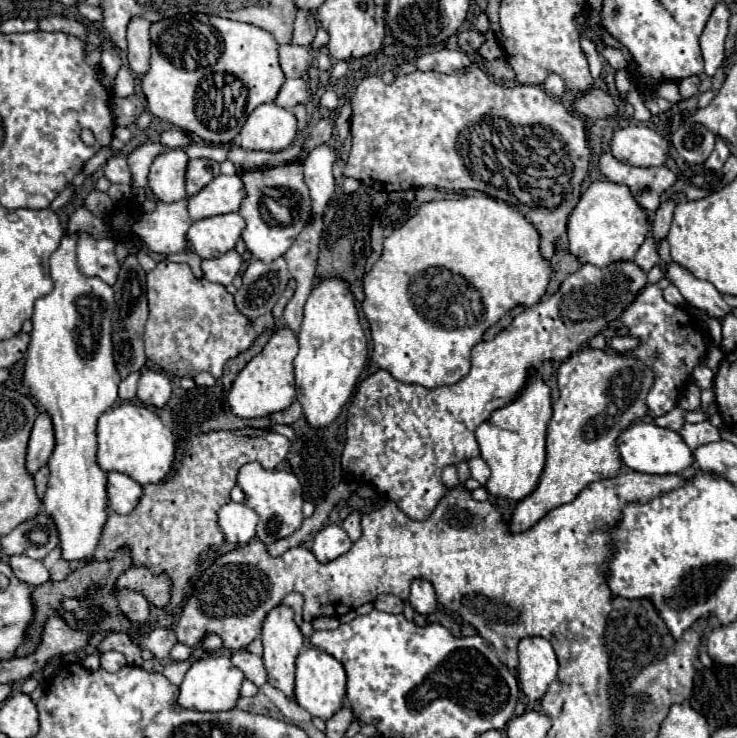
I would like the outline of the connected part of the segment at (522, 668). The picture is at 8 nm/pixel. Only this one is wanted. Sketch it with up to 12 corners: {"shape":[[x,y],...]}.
{"shape":[[543,637],[519,641],[519,683],[539,701],[557,675]]}

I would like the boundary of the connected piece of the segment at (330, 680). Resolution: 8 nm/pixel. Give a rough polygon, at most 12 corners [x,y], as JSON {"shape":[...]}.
{"shape":[[303,649],[297,703],[327,721],[343,707],[347,675],[333,655]]}

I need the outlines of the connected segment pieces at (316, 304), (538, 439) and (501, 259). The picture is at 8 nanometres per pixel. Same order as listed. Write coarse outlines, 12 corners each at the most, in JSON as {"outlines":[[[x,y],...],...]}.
{"outlines":[[[317,279],[293,361],[309,425],[327,427],[369,347],[349,281]],[[541,375],[475,431],[485,489],[529,497],[545,467]],[[505,201],[423,203],[363,279],[373,361],[469,373],[551,263]]]}

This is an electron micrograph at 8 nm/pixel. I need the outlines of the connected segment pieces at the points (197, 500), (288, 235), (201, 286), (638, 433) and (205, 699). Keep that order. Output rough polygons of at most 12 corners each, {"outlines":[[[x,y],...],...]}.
{"outlines":[[[247,427],[177,437],[175,475],[111,513],[97,559],[171,579],[179,611],[197,557],[225,541],[217,513],[239,469],[289,451]],[[301,163],[243,173],[243,241],[285,255],[311,219]],[[185,263],[147,273],[147,359],[221,377],[275,329]],[[645,421],[617,449],[629,469],[679,475],[695,463],[679,433]],[[229,655],[197,659],[179,685],[179,705],[235,707],[245,675]]]}

